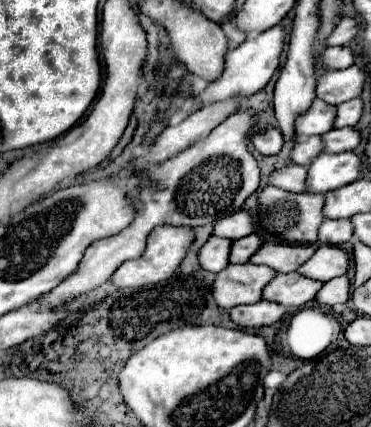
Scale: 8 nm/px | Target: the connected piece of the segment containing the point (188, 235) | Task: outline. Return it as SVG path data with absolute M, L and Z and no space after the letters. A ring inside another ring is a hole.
M158 226L148 236L146 252L136 260L122 262L118 266L118 270L112 274L112 282L118 288L140 288L140 286L148 286L148 284L166 282L178 272L182 260L186 258L188 250L192 246L192 242L194 242L194 230L192 228L186 228L186 226Z

